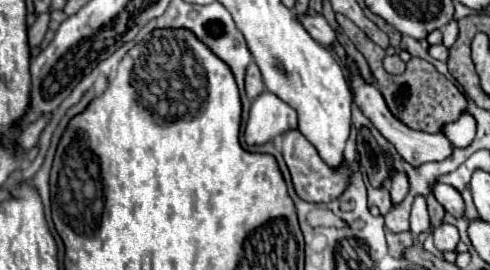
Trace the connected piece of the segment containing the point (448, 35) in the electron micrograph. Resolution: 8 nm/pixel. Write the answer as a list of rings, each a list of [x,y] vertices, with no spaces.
[[[452,19],[452,21],[442,29],[442,35],[444,35],[444,45],[446,45],[446,47],[452,47],[452,43],[458,39],[458,23]]]

